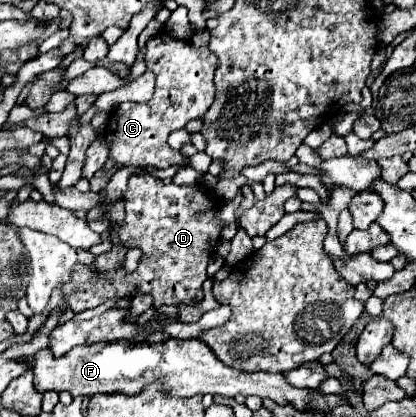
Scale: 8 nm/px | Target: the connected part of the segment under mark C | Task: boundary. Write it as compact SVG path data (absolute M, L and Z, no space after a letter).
M159 33L147 43L145 63L147 69L157 75L155 93L147 103L121 103L111 113L105 129L105 141L111 147L109 157L123 167L151 165L155 169L167 169L171 165L183 165L187 157L183 157L181 151L173 151L167 145L167 137L171 131L183 129L187 121L203 117L211 107L215 97L213 75L219 61L207 47L193 47L191 41Z

